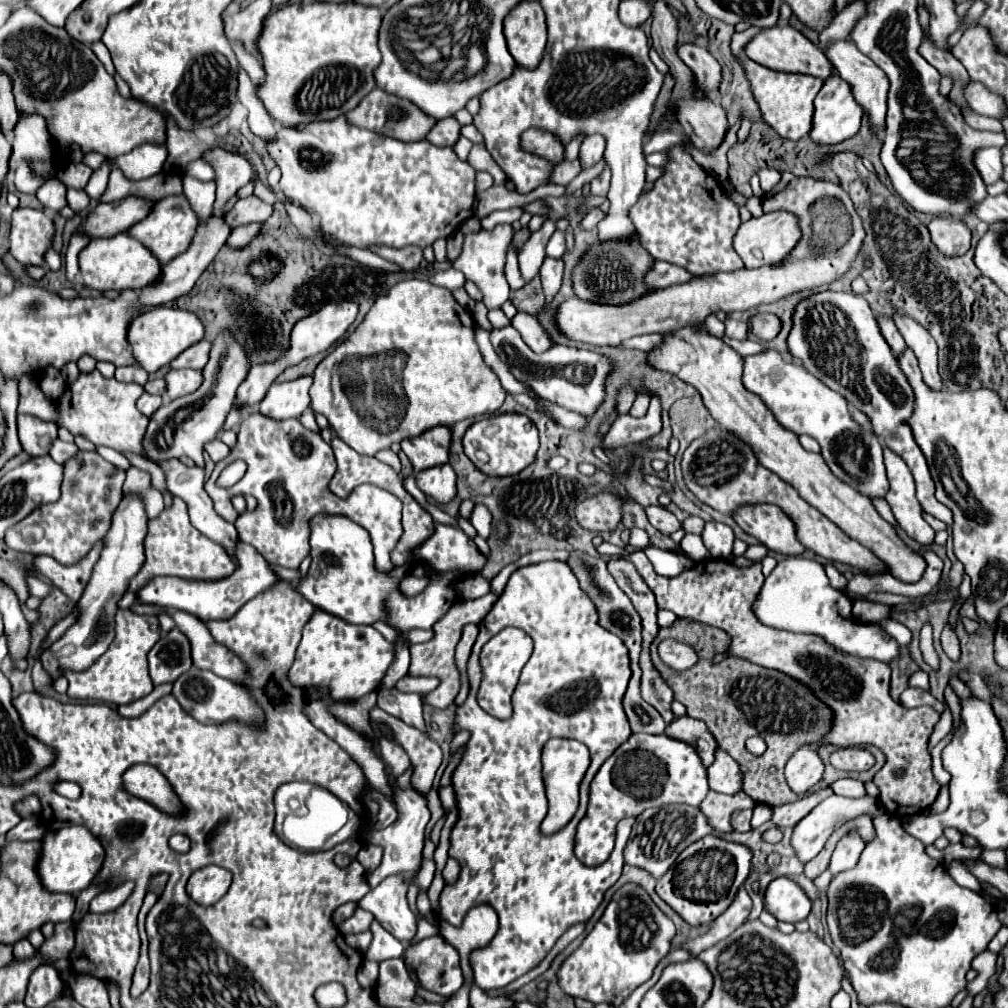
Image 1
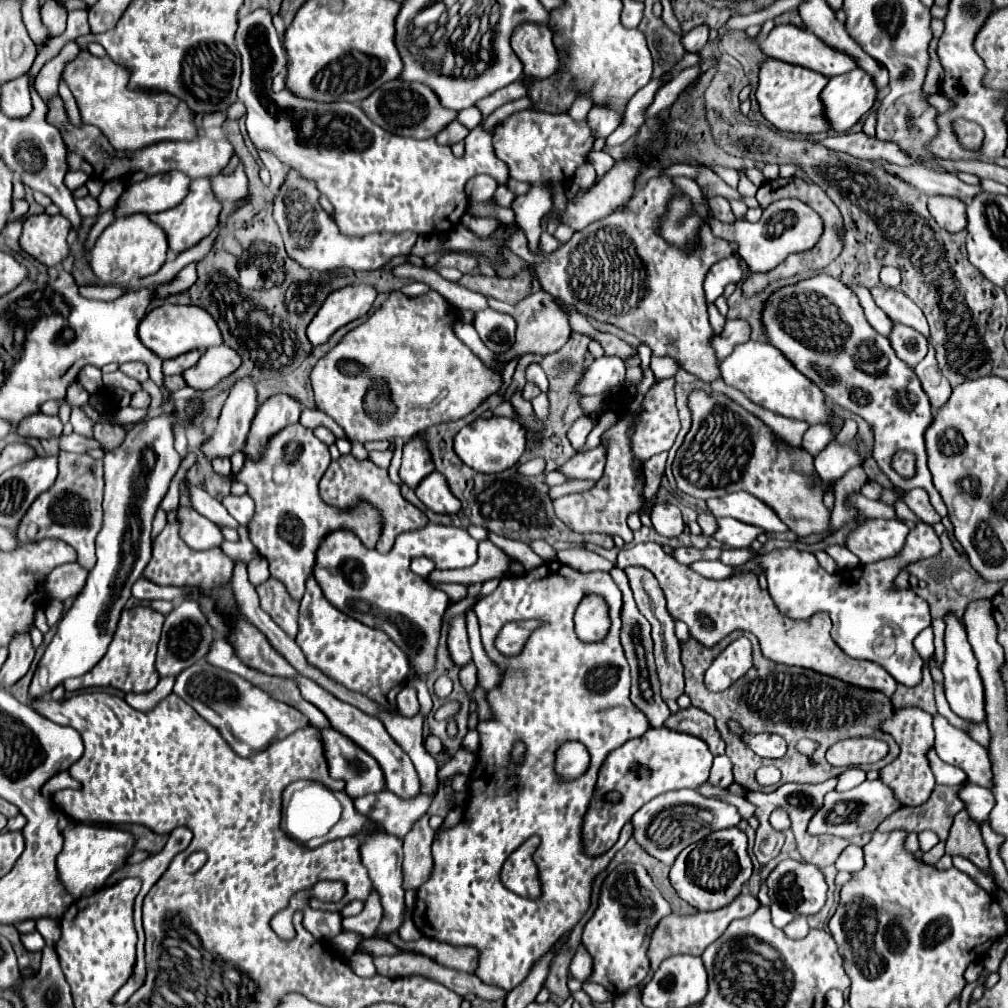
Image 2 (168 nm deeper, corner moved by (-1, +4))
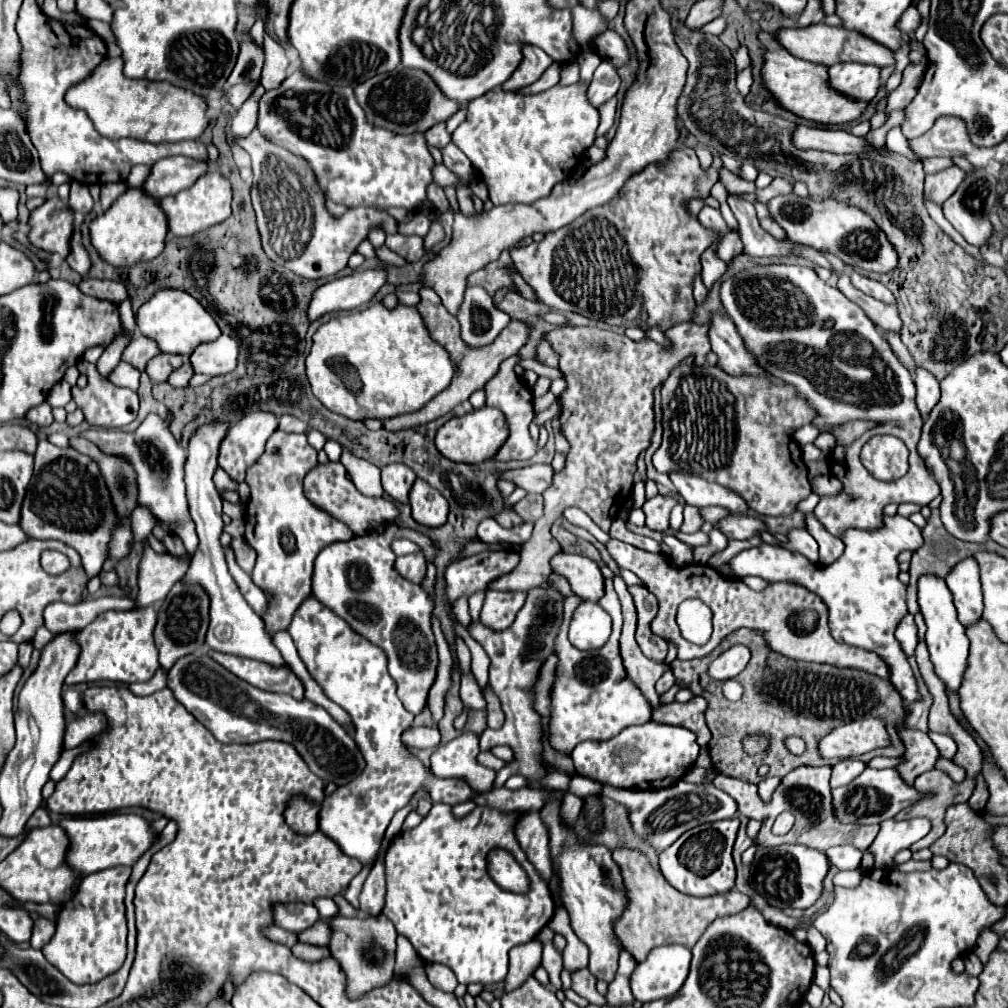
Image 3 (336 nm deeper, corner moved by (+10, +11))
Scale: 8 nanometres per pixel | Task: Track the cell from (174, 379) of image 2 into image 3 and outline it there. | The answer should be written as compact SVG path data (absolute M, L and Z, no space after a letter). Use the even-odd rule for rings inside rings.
M184 360L184 364L172 372L170 376L170 384L172 386L188 386L190 378L194 376L194 370L192 370L192 364L188 360Z

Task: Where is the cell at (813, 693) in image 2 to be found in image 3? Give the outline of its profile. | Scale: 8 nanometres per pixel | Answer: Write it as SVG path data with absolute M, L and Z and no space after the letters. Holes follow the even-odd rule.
M740 628L724 638L724 642L710 652L704 658L696 660L674 660L670 664L670 670L674 672L676 680L680 682L680 688L690 688L696 696L704 696L708 700L706 710L706 722L712 732L712 740L708 744L712 764L722 774L746 780L750 784L758 785L762 778L758 776L758 766L768 764L770 772L768 776L780 776L784 778L798 766L830 766L830 760L820 758L818 742L824 738L832 728L852 722L856 718L866 716L880 716L886 720L886 728L892 738L892 746L888 748L876 748L864 756L864 762L870 762L874 756L890 756L900 758L904 754L904 744L898 736L898 728L904 726L904 700L900 698L898 690L888 682L874 674L868 674L864 670L852 670L852 668L836 668L828 664L814 664L814 662L794 662L790 658L784 658L782 654L776 654L766 642L764 636L756 630ZM734 644L744 644L750 648L752 658L742 674L736 676L736 680L744 686L744 694L738 702L728 702L722 694L722 682L716 682L708 676L708 666L714 658L718 658L722 652L726 652ZM746 734L764 734L770 738L770 748L762 754L748 756L740 740ZM788 736L800 736L806 742L806 752L800 756L794 756L786 752L784 740Z

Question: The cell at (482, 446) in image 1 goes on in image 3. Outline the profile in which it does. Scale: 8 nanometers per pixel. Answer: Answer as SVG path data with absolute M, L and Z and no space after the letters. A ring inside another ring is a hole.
M484 406L464 416L450 418L444 426L440 426L436 432L436 448L440 450L440 454L450 458L452 462L478 464L486 458L492 458L498 452L498 448L504 444L504 438L508 438L508 424L504 414L496 408Z

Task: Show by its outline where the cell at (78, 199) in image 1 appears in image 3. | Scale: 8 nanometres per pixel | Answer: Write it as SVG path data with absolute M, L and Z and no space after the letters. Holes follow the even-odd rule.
M72 180L72 182L70 182L70 202L68 202L68 204L70 204L70 208L72 208L76 214L86 216L86 214L92 210L92 206L94 206L94 200L92 200L92 196L90 196L90 192L88 192L88 186Z

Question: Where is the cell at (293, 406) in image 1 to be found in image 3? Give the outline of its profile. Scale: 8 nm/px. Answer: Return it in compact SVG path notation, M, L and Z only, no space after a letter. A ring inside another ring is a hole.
M250 412L228 428L220 444L218 466L236 482L244 482L244 472L264 452L266 440L276 430L278 420L270 412Z

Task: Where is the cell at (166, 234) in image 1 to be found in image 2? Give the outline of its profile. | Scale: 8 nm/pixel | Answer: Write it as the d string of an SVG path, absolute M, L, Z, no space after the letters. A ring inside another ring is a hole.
M195 179L195 181L191 181L191 189L189 189L187 197L177 207L155 213L155 215L149 215L149 219L155 225L159 225L161 229L165 229L165 235L169 239L169 249L173 253L181 253L181 251L197 245L203 237L207 237L213 231L213 227L217 225L217 217L219 217L221 209L223 207L215 199L215 195L209 187L209 181L207 179Z

